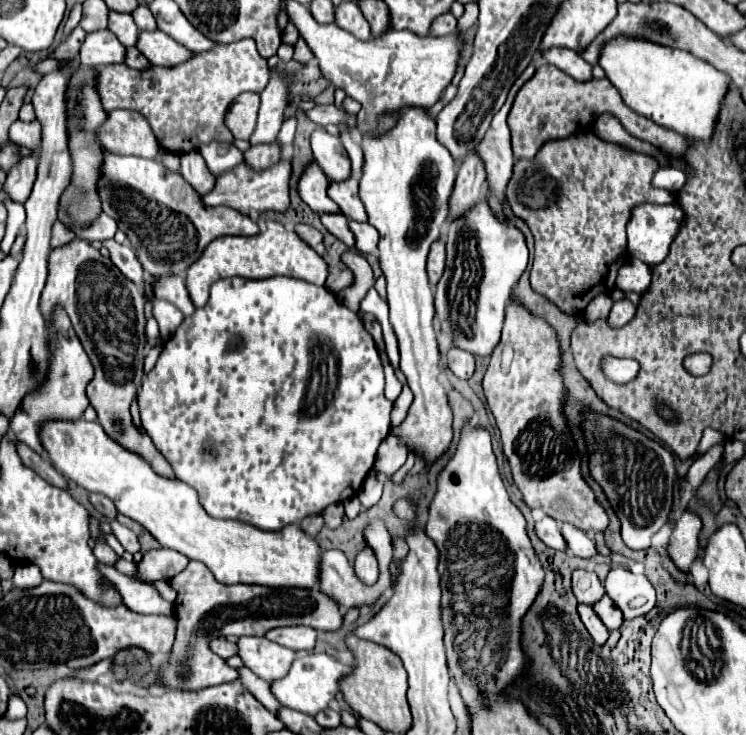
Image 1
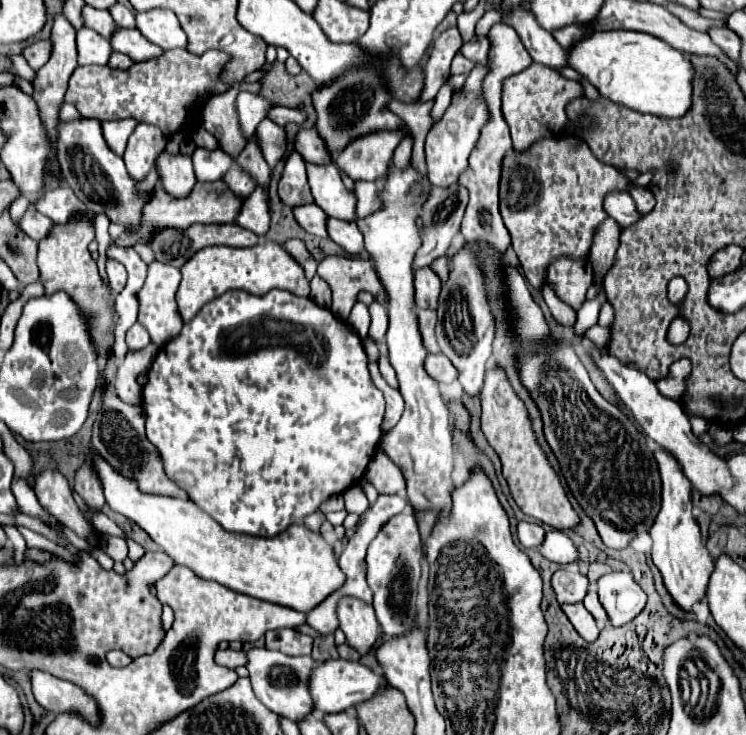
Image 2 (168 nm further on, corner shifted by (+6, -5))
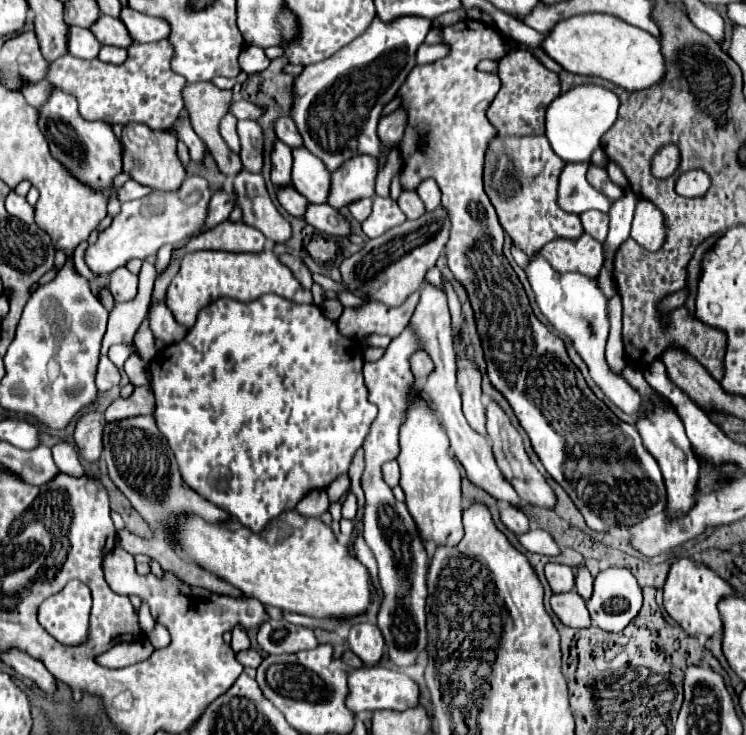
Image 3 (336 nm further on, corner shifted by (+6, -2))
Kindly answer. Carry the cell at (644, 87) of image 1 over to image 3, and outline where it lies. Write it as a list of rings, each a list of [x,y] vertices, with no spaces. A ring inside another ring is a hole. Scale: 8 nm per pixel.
[[[590,14],[558,22],[554,32],[544,40],[544,52],[572,74],[598,76],[618,84],[626,92],[648,90],[666,76],[666,62],[658,38],[642,28],[614,20],[614,16]]]

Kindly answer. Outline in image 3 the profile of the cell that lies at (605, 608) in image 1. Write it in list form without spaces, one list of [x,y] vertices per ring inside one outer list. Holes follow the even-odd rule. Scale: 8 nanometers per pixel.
[[[582,568],[582,570],[576,572],[576,592],[578,592],[586,602],[592,598],[592,582],[594,582],[594,578],[590,576],[590,572],[588,572],[586,568]]]

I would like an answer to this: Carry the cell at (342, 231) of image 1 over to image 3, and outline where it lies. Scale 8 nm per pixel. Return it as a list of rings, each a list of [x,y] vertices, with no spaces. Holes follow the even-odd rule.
[[[286,186],[286,188],[278,190],[278,202],[284,206],[286,212],[290,212],[292,216],[296,216],[300,220],[304,218],[306,208],[308,208],[308,200],[304,196],[300,196],[296,192],[296,188],[292,188],[292,186]]]

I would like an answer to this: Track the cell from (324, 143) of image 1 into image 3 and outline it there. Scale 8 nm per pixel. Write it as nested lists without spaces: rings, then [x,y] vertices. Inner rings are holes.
[[[290,116],[278,118],[278,122],[276,122],[276,136],[284,144],[288,144],[290,148],[304,146],[304,140],[302,140],[302,136],[300,136],[300,132],[298,132],[298,128],[296,128],[296,124],[294,124],[294,120]]]

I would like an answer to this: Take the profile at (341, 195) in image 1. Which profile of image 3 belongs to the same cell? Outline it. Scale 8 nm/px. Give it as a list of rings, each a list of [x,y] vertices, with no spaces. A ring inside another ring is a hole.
[[[294,148],[294,188],[312,204],[326,204],[330,196],[332,172],[306,148]]]

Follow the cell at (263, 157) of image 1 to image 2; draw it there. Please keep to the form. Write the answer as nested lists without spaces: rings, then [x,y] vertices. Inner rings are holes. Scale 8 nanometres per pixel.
[[[234,167],[230,169],[226,175],[224,175],[224,183],[230,187],[230,191],[234,191],[234,195],[242,195],[242,197],[248,197],[252,191],[254,191],[254,179],[242,171],[240,167]]]

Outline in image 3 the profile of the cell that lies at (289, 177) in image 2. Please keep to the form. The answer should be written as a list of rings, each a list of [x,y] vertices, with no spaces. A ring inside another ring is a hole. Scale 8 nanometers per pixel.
[[[276,142],[270,158],[272,158],[272,182],[278,188],[292,186],[292,150],[286,144]]]

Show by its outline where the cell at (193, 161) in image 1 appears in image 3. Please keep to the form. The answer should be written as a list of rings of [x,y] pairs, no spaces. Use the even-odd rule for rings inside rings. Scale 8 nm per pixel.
[[[126,124],[122,134],[122,148],[124,148],[124,170],[132,174],[132,178],[144,186],[164,192],[176,192],[182,182],[186,180],[186,166],[178,158],[176,152],[176,138],[168,132],[154,132],[144,124]]]

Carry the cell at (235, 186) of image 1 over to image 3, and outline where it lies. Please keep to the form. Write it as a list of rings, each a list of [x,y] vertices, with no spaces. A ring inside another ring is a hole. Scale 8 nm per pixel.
[[[190,176],[188,180],[184,180],[178,192],[154,190],[146,198],[124,202],[110,228],[106,228],[98,236],[96,244],[88,246],[86,264],[94,274],[108,274],[112,272],[112,268],[124,266],[130,258],[144,260],[146,256],[154,256],[164,244],[176,246],[186,236],[198,234],[198,230],[202,230],[208,216],[210,198],[212,190],[208,186],[208,180],[202,176]]]

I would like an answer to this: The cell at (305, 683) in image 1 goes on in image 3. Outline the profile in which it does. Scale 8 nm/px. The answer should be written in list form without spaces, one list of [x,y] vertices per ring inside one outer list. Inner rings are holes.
[[[362,666],[358,670],[348,672],[348,694],[346,694],[346,708],[352,712],[362,710],[408,710],[418,704],[418,684],[396,670],[384,666]]]

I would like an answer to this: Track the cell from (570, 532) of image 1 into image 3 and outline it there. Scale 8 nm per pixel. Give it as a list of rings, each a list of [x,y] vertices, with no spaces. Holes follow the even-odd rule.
[[[532,528],[530,532],[520,534],[518,540],[528,552],[536,552],[536,554],[544,554],[544,556],[558,556],[560,554],[560,546],[552,538],[552,534],[548,534],[546,530]]]

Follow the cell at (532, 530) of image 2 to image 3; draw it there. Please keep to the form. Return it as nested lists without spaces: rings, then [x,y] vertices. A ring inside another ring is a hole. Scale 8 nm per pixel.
[[[500,504],[500,518],[502,518],[504,526],[510,528],[516,536],[530,530],[530,520],[522,512],[518,512],[516,508],[512,508],[508,504]]]

